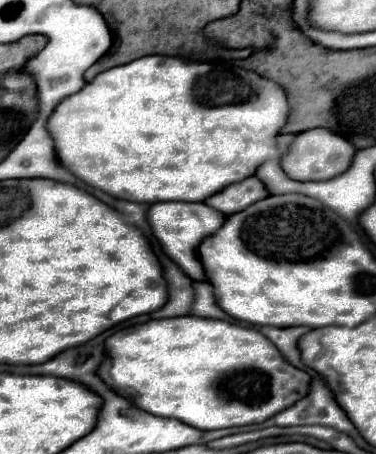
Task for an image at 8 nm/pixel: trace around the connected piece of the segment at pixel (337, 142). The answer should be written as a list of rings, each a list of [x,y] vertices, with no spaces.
[[[313,128],[295,136],[287,152],[281,156],[281,168],[285,170],[285,174],[289,174],[289,178],[329,180],[349,168],[353,154],[355,154],[355,148],[351,146],[351,142],[347,142],[339,134],[333,134],[331,130],[325,130],[325,128]]]

